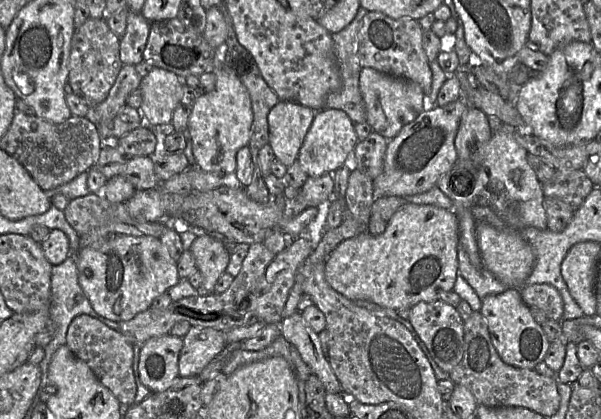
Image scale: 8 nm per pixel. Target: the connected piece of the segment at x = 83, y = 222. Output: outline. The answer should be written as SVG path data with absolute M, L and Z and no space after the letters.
M91 192L70 200L63 212L67 222L79 236L87 233L90 229L97 229L106 230L109 236L125 234L159 238L167 227L166 223L163 222L137 220L130 216L125 203L112 203L106 198Z

